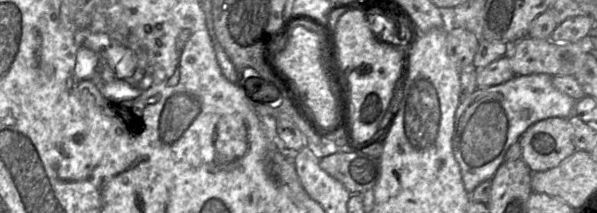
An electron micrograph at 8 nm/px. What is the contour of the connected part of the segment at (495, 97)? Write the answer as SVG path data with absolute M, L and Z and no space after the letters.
M547 74L515 76L508 82L497 86L478 88L459 103L455 115L452 149L460 166L463 185L468 194L471 195L480 183L493 178L499 166L505 161L504 157L509 147L518 141L530 126L547 118L568 118L573 115L576 100L557 90L552 79L553 76Z

